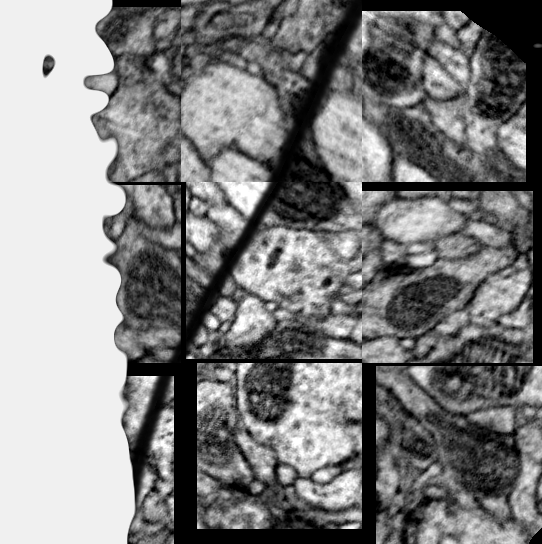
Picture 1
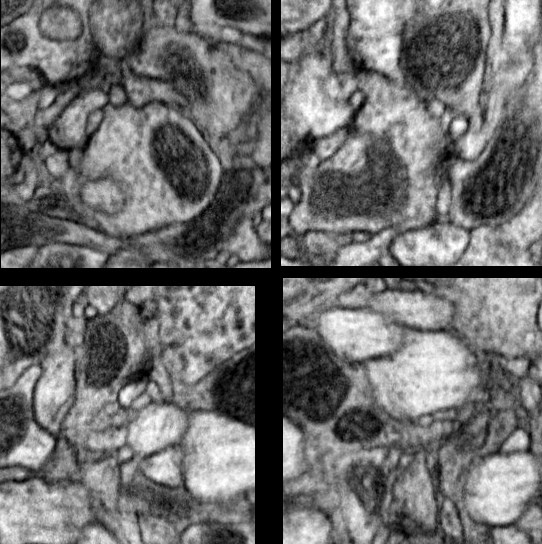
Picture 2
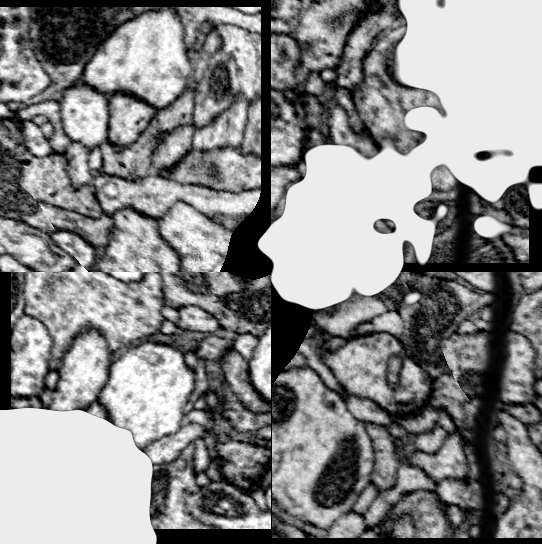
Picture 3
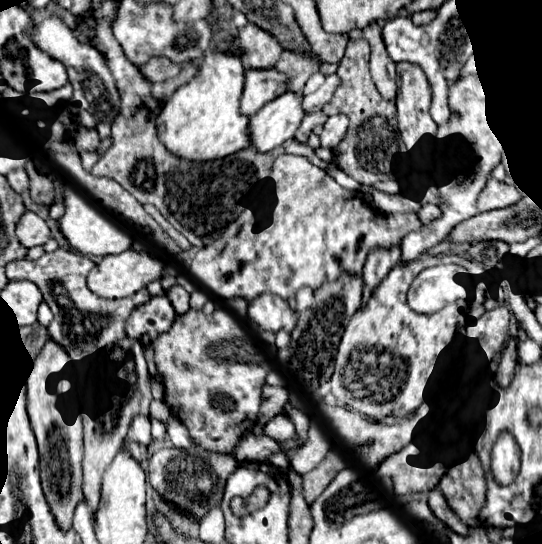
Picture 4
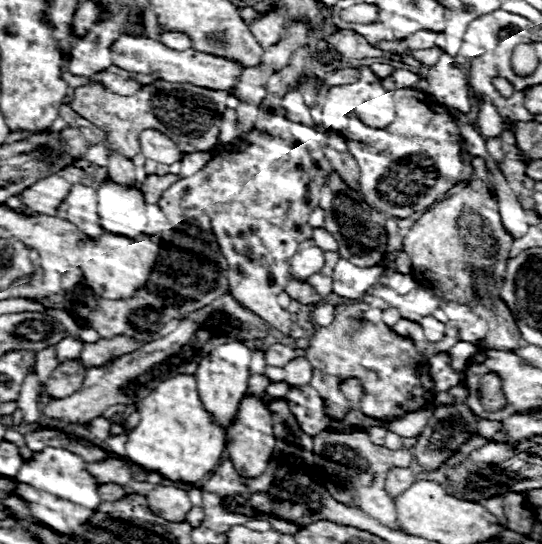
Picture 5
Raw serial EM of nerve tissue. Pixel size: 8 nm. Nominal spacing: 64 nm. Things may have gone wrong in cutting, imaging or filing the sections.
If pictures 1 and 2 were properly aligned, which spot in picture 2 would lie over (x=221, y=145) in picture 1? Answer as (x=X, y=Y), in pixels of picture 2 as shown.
(x=396, y=348)

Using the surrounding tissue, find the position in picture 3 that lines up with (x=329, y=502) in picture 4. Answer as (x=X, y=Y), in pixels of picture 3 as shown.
(x=357, y=439)

